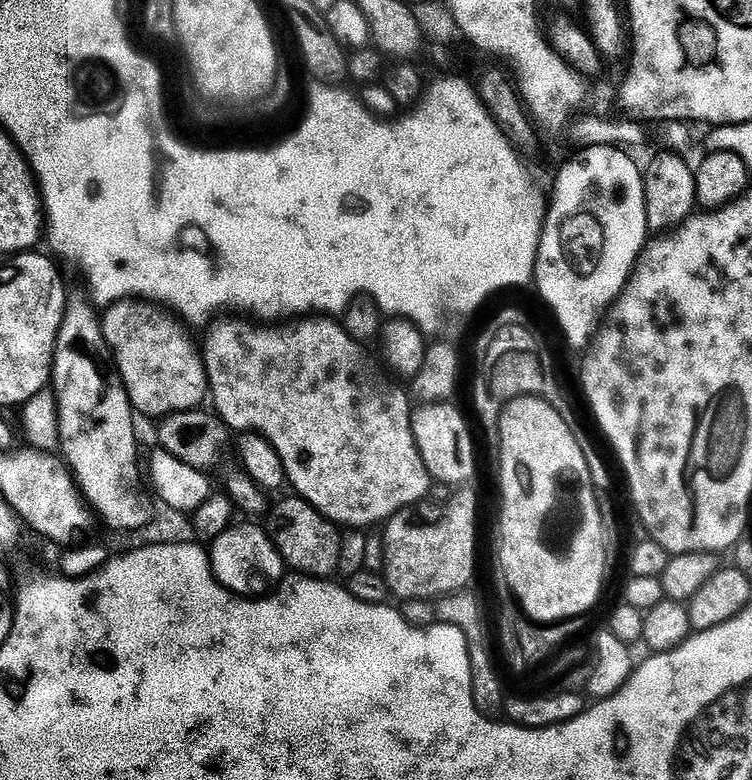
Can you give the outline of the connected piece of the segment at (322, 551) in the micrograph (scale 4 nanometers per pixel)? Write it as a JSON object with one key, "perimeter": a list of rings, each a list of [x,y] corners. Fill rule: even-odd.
{"perimeter":[[[289,495],[289,500],[278,503],[271,509],[266,520],[266,528],[276,549],[280,551],[285,565],[293,573],[304,578],[332,578],[337,575],[342,532],[331,520],[327,520],[313,504]],[[268,523],[268,524],[267,524]],[[333,575],[333,576],[332,576]]]}

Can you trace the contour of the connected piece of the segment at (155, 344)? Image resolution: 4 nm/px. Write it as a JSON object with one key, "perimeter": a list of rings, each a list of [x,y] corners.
{"perimeter":[[[129,298],[107,305],[102,312],[102,323],[104,340],[114,357],[116,371],[120,373],[120,379],[128,391],[128,401],[139,415],[141,412],[144,416],[163,418],[171,416],[174,412],[189,413],[201,407],[200,403],[209,395],[204,358],[197,341],[196,344],[192,341],[191,334],[183,328],[185,325],[171,311],[140,298]]]}

